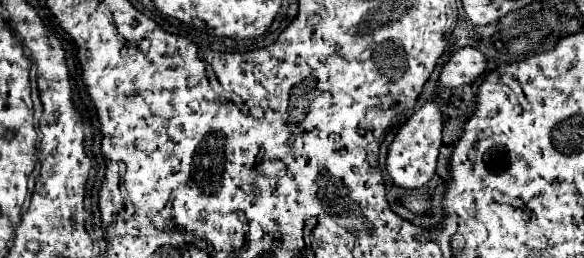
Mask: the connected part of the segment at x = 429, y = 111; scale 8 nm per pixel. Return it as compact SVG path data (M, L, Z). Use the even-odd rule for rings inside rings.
M434 101L422 105L398 131L388 149L388 173L400 187L420 189L434 175L438 149L442 145L443 116Z

